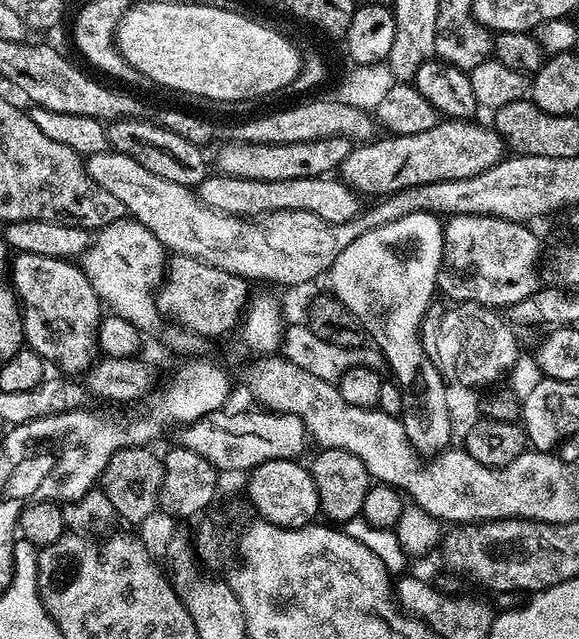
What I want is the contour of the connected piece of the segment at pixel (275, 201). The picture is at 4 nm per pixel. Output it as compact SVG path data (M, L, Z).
M209 175L198 186L198 196L211 209L241 219L260 219L273 213L302 211L318 215L318 219L326 219L335 225L351 222L362 213L361 194L347 181L343 179L335 181L334 178L335 176L325 175L306 179L270 179L267 181L266 179L254 179L247 175L235 177Z

